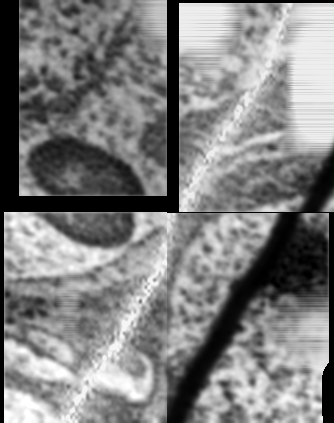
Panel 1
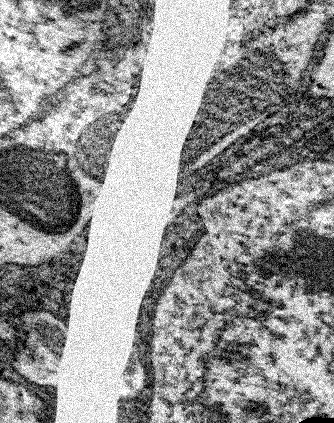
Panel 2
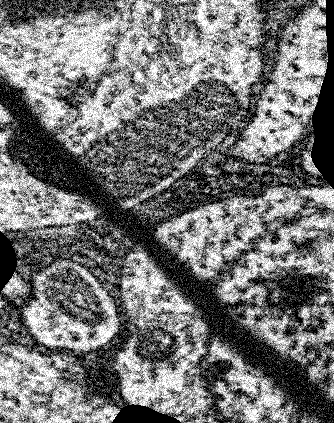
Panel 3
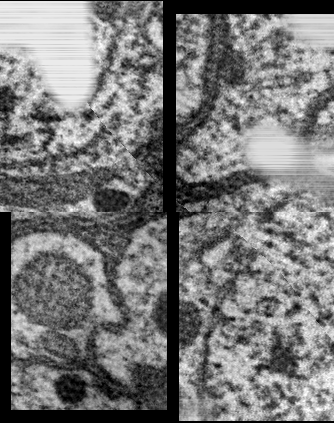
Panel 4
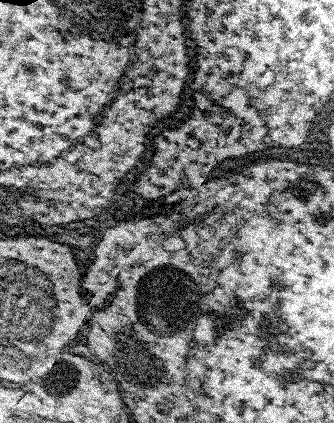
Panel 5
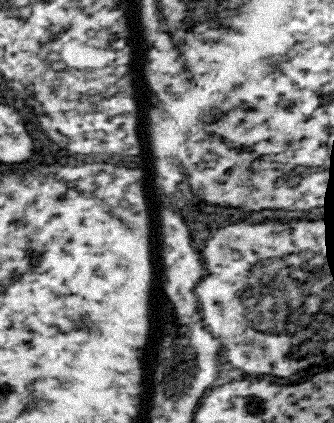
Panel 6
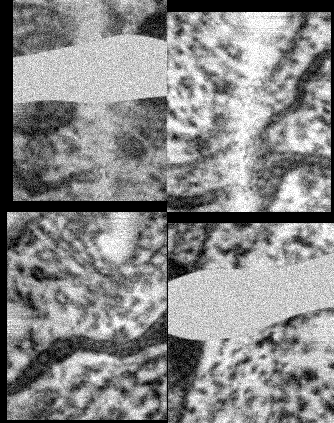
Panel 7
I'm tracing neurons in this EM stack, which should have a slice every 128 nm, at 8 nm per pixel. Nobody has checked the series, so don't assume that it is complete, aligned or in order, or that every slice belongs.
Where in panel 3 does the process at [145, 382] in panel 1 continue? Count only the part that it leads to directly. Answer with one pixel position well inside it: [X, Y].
[70, 309]

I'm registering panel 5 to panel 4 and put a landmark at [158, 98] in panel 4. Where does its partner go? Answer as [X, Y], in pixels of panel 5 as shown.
[165, 124]

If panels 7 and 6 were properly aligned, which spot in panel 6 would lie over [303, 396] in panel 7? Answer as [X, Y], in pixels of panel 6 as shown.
[56, 383]

